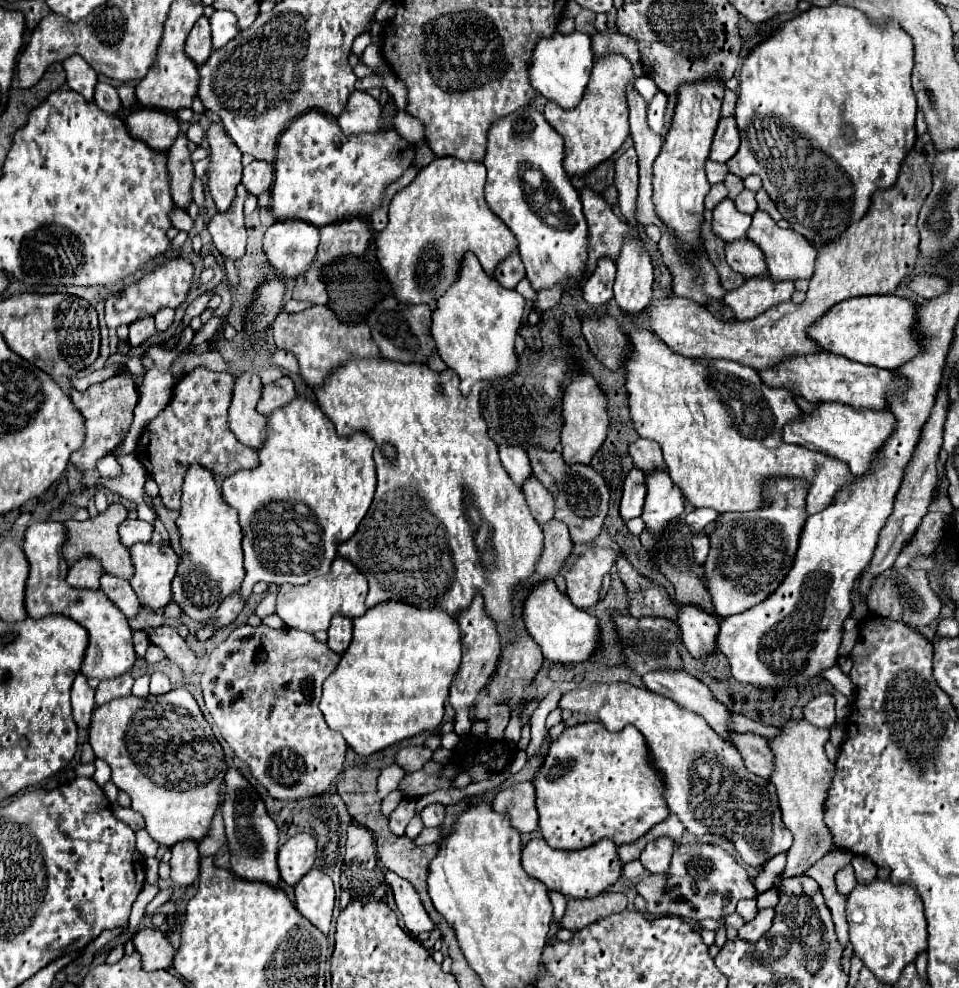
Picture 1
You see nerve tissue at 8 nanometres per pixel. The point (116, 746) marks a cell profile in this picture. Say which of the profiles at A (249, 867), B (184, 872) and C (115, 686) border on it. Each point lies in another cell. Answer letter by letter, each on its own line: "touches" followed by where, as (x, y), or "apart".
A: touches (222, 786)
B: touches (184, 840)
C: touches (113, 699)

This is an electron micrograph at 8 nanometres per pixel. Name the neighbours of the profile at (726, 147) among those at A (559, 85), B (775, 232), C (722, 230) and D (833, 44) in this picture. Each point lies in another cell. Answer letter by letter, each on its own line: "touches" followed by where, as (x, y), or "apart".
A: apart
B: apart
C: apart
D: touches (739, 138)

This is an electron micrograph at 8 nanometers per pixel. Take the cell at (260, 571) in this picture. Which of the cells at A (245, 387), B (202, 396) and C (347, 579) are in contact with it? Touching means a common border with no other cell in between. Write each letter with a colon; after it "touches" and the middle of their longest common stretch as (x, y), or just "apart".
A: touches (262, 433)
B: touches (246, 469)
C: touches (312, 578)

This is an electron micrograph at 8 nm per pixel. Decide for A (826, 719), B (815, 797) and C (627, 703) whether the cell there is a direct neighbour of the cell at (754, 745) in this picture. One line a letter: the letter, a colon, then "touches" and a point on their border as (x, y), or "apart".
A: apart
B: touches (772, 757)
C: touches (744, 762)

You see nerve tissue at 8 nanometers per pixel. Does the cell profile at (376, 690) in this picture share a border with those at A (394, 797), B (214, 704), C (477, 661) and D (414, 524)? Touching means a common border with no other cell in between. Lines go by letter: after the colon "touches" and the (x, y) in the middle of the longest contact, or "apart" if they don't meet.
A: apart
B: touches (322, 712)
C: touches (460, 658)
D: touches (415, 605)

